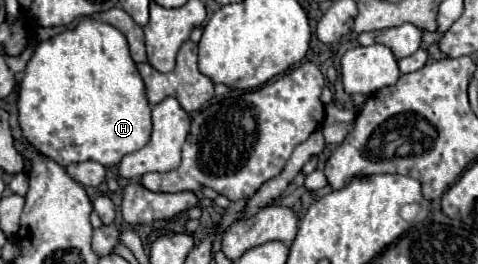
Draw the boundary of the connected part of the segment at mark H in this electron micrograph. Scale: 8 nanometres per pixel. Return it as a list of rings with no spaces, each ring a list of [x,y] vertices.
[[[84,19],[74,31],[60,33],[40,43],[26,65],[18,95],[18,123],[22,135],[44,157],[68,167],[70,163],[98,161],[106,167],[120,163],[126,153],[138,151],[150,139],[150,103],[146,99],[144,81],[130,57],[124,35],[94,19]]]

